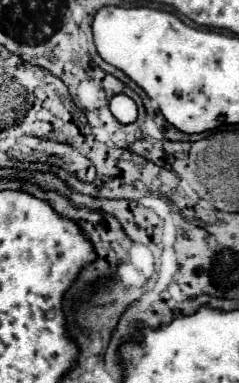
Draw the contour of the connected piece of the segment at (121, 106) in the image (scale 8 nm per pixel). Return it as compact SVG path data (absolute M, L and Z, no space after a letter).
M116 94L110 100L110 112L114 114L116 120L120 120L122 124L130 124L136 120L136 104L130 96L126 94Z

